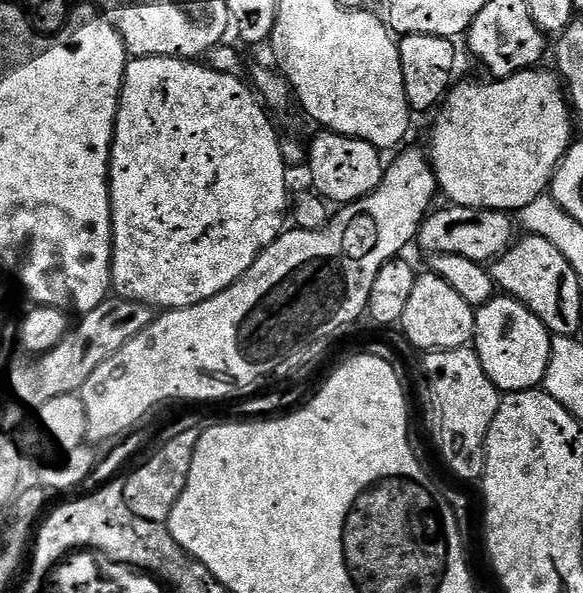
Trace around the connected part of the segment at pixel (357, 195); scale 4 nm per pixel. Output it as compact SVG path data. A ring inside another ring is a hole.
M325 130L317 133L311 144L308 144L308 169L313 191L323 200L334 206L351 204L376 190L382 181L384 171L383 153L373 148L368 142L351 136L341 136L338 132Z

